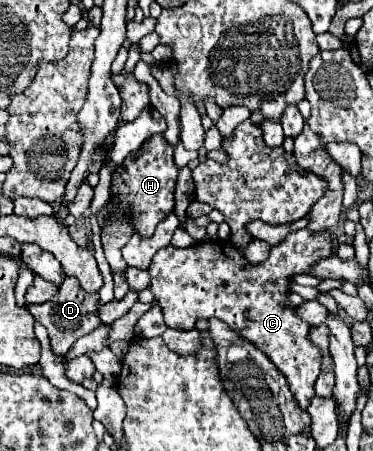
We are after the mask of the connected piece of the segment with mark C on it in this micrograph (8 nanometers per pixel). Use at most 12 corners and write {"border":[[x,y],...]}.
{"border":[[290,233],[260,265],[218,239],[148,269],[168,327],[218,317],[284,373],[300,409],[320,351],[288,281],[332,255]]}

